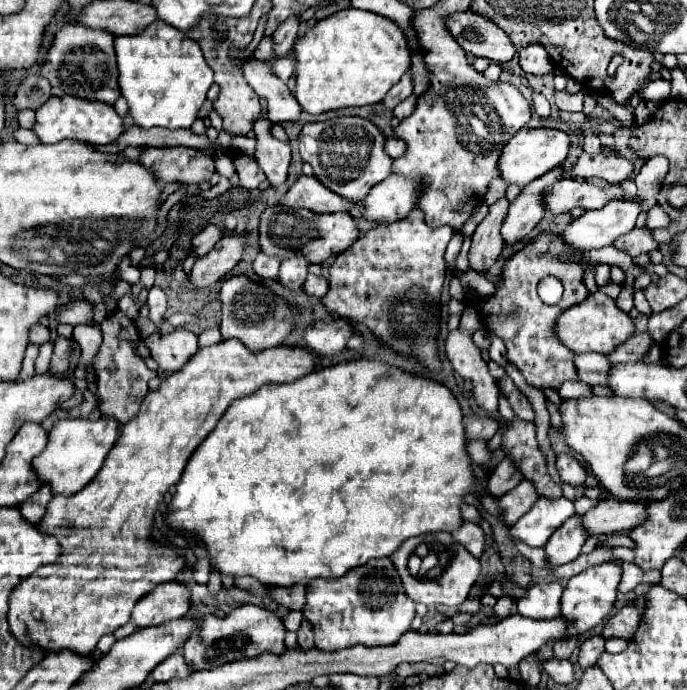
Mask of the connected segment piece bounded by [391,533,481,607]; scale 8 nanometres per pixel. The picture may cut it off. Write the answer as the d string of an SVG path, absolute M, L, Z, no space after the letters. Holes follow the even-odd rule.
M429 533L429 535L419 535L419 537L411 537L407 539L405 543L401 543L401 547L391 555L391 561L393 565L397 567L401 579L403 579L403 587L405 587L405 593L415 601L415 603L425 603L425 605L449 605L449 607L457 607L461 605L471 587L475 585L475 581L479 579L481 575L481 561L475 559L473 555L469 555L469 551L465 551L465 547L461 547L461 543L457 543L451 533ZM431 541L439 541L443 543L447 549L453 551L453 557L451 557L451 563L445 567L445 571L439 575L439 577L413 577L407 569L407 559L415 553L415 547L419 543L431 543Z

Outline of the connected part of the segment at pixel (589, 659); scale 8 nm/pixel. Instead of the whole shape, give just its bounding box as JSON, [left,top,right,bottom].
[579,635,605,667]

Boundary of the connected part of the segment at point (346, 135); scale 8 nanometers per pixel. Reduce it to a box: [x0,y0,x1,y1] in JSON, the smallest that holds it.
[299,117,393,201]

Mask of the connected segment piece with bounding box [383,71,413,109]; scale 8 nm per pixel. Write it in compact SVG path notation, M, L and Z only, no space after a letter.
M407 71L407 73L401 77L401 81L399 81L397 85L393 85L391 91L387 93L387 97L383 99L385 109L393 109L393 107L399 105L403 99L407 99L411 93L413 93L413 75L411 75L411 71Z

